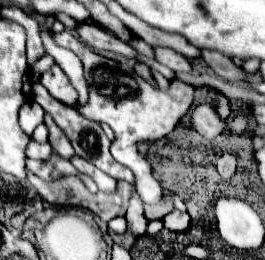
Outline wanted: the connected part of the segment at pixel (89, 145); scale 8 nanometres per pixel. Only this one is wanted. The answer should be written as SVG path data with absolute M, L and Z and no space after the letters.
M38 82L38 84L34 84L32 86L32 98L34 98L34 102L38 102L54 120L56 120L56 124L66 132L66 136L70 138L70 142L72 142L72 146L74 146L74 150L76 150L76 154L78 156L82 156L82 158L86 158L88 162L92 162L96 168L100 168L102 172L106 172L108 176L112 176L112 178L116 178L116 180L132 180L132 170L128 170L126 166L122 166L122 164L118 164L114 158L112 158L112 154L110 154L110 138L104 134L104 130L100 128L100 124L98 122L90 122L90 120L86 120L78 110L76 110L76 106L68 106L68 104L62 104L62 102L58 102L58 100L54 100L54 96L50 96L50 92Z

